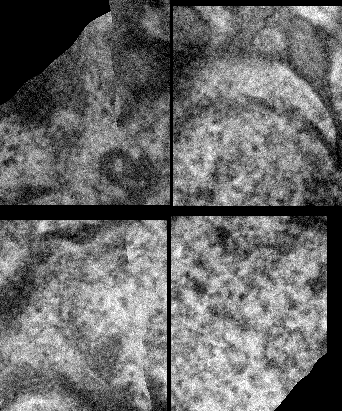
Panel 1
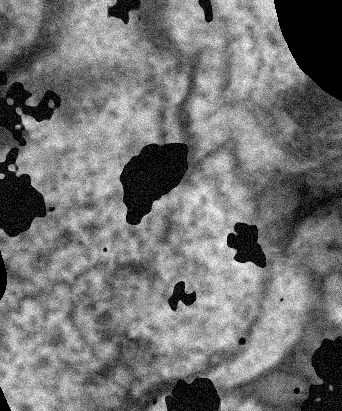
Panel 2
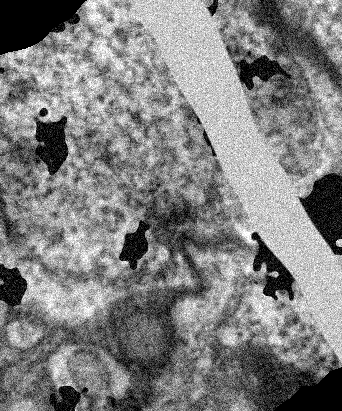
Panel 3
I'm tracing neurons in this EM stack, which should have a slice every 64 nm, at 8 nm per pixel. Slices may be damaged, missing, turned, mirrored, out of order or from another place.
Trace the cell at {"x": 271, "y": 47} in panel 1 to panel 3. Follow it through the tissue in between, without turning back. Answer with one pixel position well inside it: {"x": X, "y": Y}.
{"x": 25, "y": 334}

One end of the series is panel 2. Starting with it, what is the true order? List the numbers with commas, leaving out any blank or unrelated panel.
2, 1, 3

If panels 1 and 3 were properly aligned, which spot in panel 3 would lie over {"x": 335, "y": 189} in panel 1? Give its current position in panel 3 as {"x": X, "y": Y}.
{"x": 8, "y": 169}

